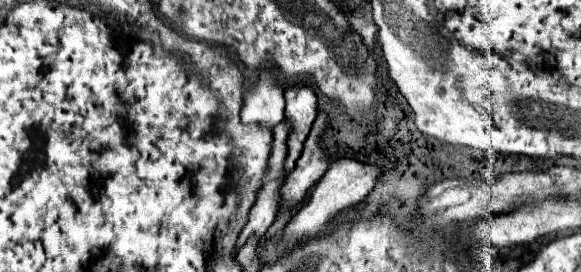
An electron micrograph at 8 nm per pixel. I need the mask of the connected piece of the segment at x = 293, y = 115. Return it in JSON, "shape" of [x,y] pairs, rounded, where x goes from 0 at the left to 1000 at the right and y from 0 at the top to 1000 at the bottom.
{"shape":[[[501,316],[491,331],[491,441],[497,456],[497,507],[494,507],[494,588],[487,632],[497,640],[518,574],[522,522],[532,500],[535,456],[546,426],[546,353],[528,316]]]}

